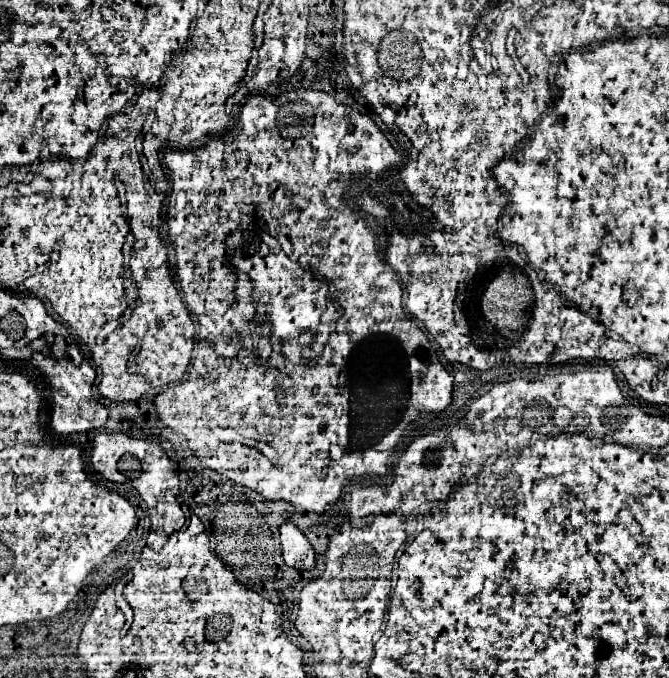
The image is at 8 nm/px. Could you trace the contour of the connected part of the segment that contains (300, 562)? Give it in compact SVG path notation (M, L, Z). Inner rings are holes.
M285 520L279 526L281 532L281 546L285 562L295 570L311 570L315 568L315 552L303 532L291 522Z

